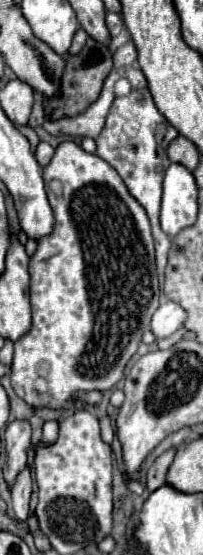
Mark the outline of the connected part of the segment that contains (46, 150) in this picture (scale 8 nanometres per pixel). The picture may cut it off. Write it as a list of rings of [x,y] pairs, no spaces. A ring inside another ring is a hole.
[[[40,142],[34,150],[34,156],[38,160],[38,164],[44,168],[50,160],[52,160],[52,154],[54,154],[54,148],[48,144],[48,142]]]

